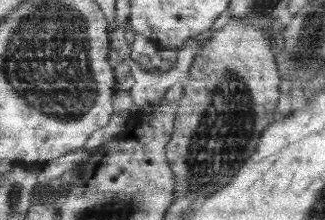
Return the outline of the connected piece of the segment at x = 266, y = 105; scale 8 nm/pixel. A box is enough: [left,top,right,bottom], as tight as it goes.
[168,19,285,203]

